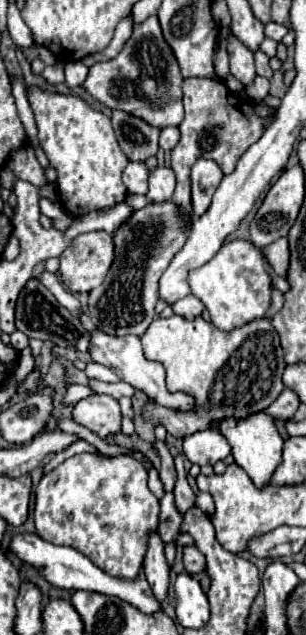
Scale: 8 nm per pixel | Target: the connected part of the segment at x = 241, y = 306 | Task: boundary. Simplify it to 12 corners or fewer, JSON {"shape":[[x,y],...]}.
{"shape":[[227,241],[189,271],[211,323],[231,331],[271,307],[259,247]]}

